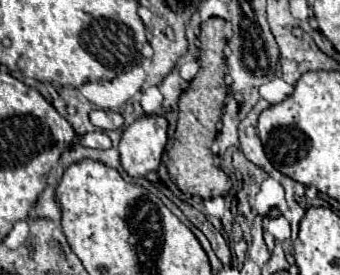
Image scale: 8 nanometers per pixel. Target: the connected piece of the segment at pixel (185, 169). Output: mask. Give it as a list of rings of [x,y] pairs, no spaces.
[[[212,17],[202,25],[200,33],[200,71],[196,77],[190,81],[190,89],[180,97],[180,115],[178,115],[178,125],[174,131],[174,143],[172,149],[168,151],[168,173],[170,179],[178,185],[182,193],[192,193],[202,199],[226,195],[232,189],[230,177],[214,165],[214,155],[210,151],[210,145],[217,134],[216,124],[221,120],[222,105],[228,95],[228,85],[224,83],[224,19]]]

